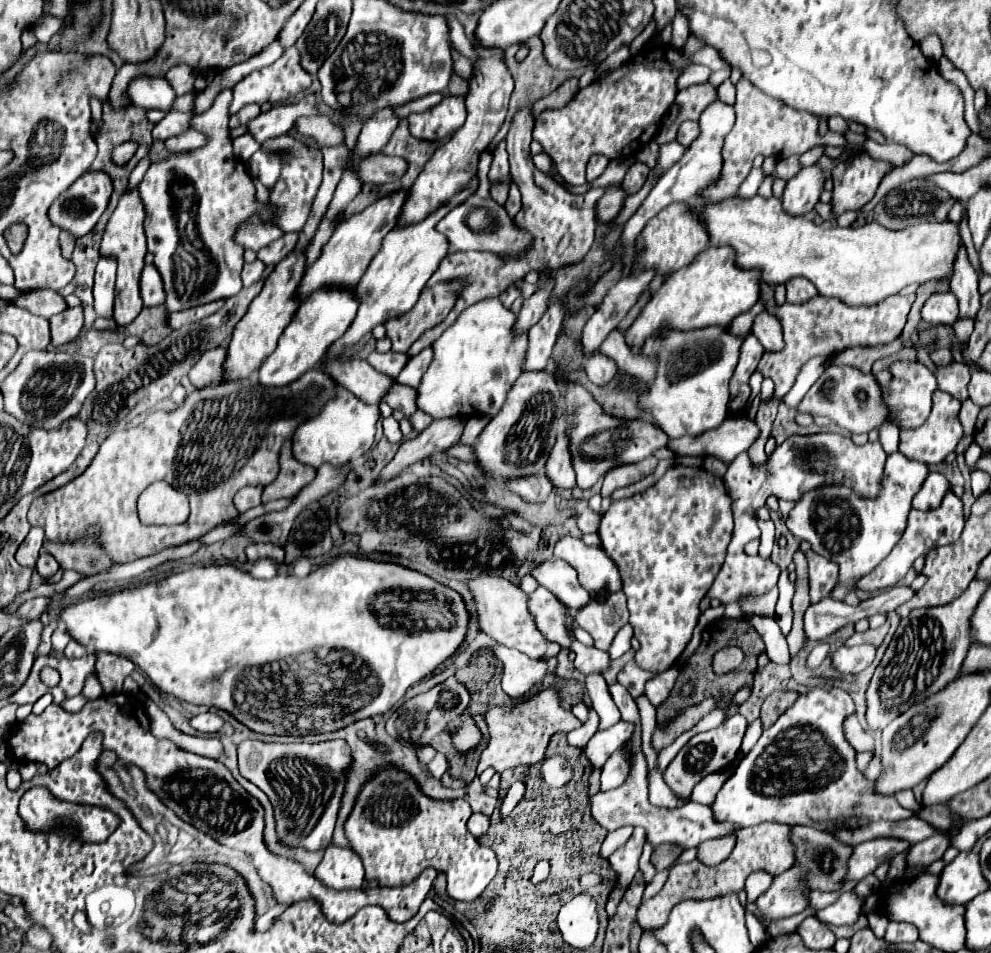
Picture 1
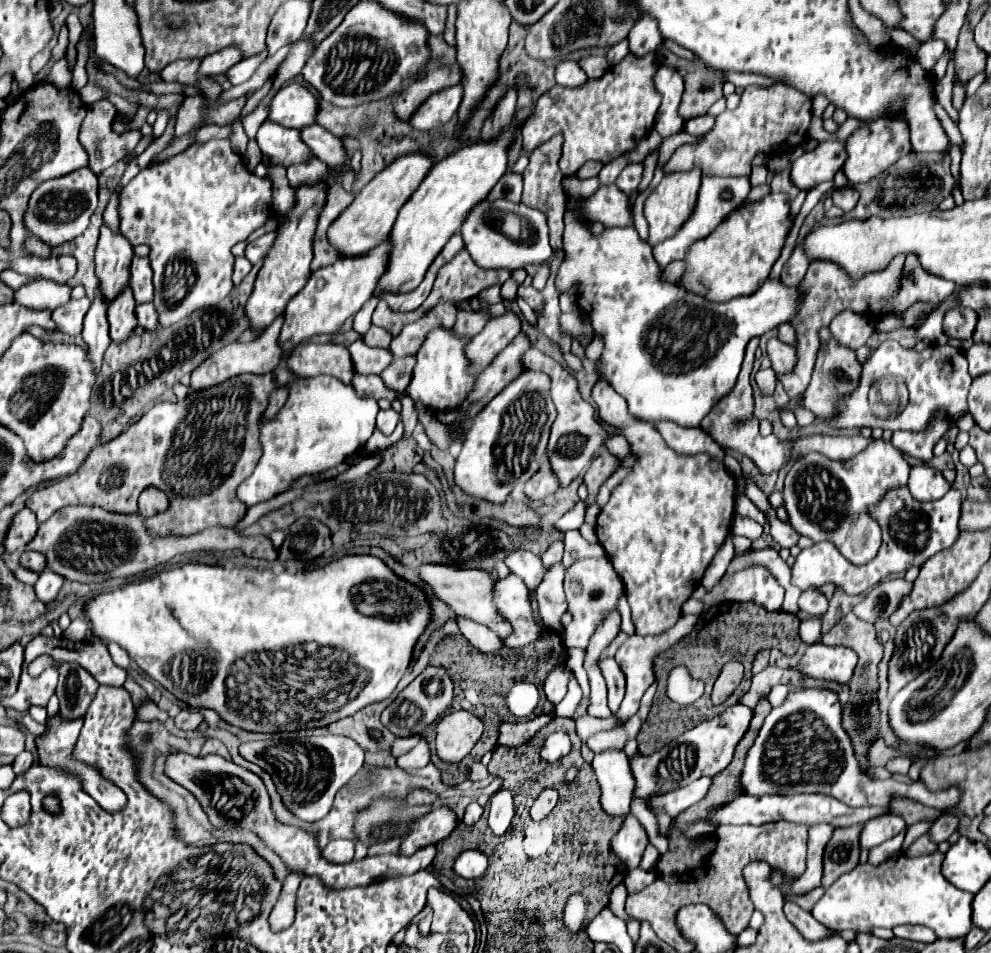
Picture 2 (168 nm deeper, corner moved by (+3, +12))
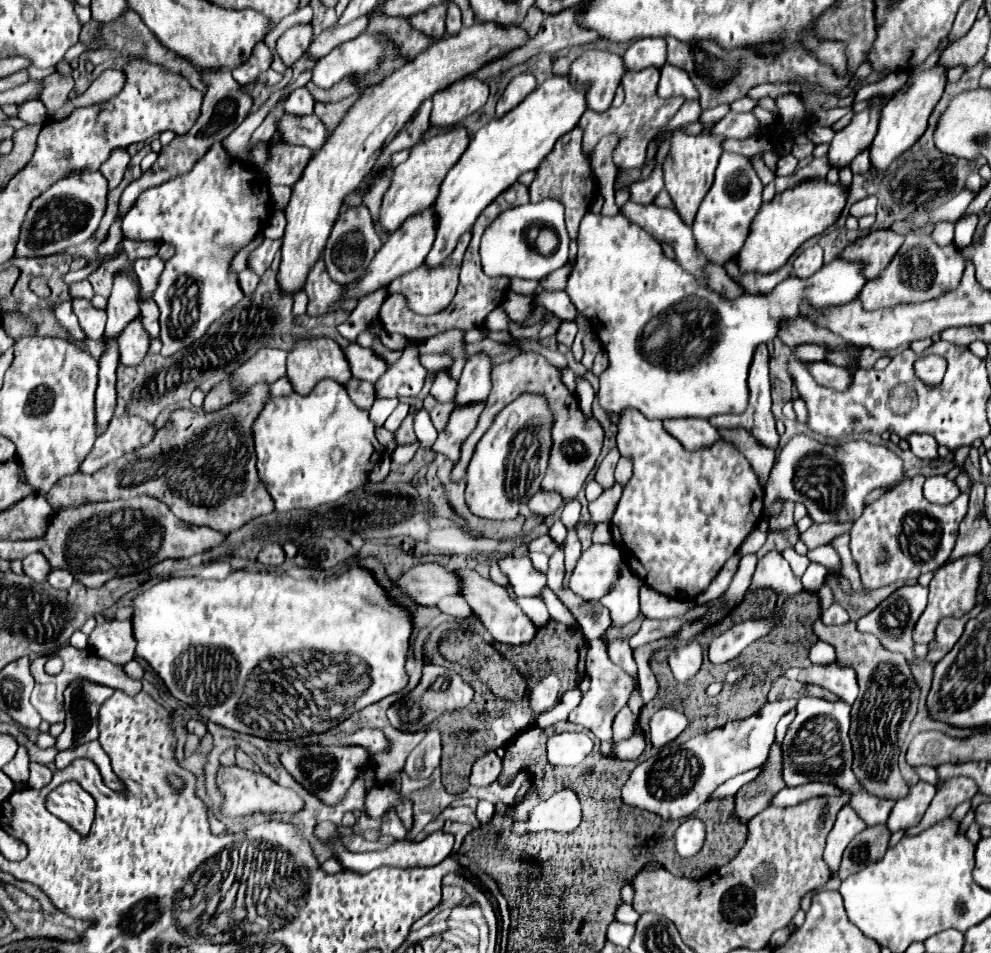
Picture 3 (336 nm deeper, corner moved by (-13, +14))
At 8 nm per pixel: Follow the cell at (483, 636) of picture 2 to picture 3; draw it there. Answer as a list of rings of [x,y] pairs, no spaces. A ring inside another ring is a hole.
[[[446,596],[439,601],[437,607],[444,614],[450,614],[450,616],[454,616],[458,620],[470,618],[474,614],[472,608],[468,608],[468,604],[464,604],[464,598],[462,596]]]

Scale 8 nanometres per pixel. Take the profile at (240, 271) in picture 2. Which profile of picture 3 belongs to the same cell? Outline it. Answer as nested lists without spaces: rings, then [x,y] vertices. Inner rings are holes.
[[[246,268],[244,272],[238,274],[238,280],[240,280],[240,288],[242,288],[246,294],[252,294],[260,278],[256,278],[256,272],[250,272],[250,268]]]

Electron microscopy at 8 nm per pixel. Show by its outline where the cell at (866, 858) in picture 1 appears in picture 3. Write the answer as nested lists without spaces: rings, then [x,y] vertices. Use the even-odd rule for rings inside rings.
[[[920,780],[916,786],[912,786],[910,794],[906,798],[902,798],[900,802],[896,802],[896,806],[892,808],[892,812],[886,820],[888,830],[898,832],[898,830],[908,830],[908,828],[916,826],[922,820],[934,794],[936,794],[936,788],[930,782]]]

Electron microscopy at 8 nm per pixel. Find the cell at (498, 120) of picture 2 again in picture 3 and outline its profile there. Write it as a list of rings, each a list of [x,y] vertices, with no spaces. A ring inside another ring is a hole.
[[[520,74],[520,76],[516,76],[506,86],[502,98],[496,104],[496,118],[502,118],[512,108],[516,108],[530,92],[534,92],[534,88],[536,88],[536,78],[532,74]]]

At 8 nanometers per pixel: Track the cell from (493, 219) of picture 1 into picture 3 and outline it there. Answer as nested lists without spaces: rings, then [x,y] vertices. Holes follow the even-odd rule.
[[[542,200],[538,204],[524,204],[520,208],[508,208],[504,210],[484,232],[482,236],[482,244],[480,244],[480,256],[482,256],[482,270],[488,276],[508,276],[508,278],[530,278],[530,280],[542,280],[544,276],[548,276],[550,272],[562,268],[568,260],[568,232],[564,226],[564,206],[554,200]],[[534,226],[548,226],[558,234],[558,246],[554,250],[554,254],[550,256],[542,256],[536,248],[532,248],[526,240],[526,232]]]

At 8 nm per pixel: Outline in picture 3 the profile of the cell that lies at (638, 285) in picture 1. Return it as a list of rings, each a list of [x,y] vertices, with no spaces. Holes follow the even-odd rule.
[[[724,152],[716,168],[714,184],[706,194],[706,198],[702,200],[692,224],[696,252],[700,252],[712,264],[724,264],[724,260],[730,260],[742,248],[750,222],[760,210],[760,204],[762,204],[762,182],[756,176],[750,160],[740,154]]]

